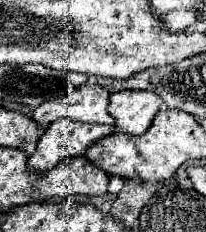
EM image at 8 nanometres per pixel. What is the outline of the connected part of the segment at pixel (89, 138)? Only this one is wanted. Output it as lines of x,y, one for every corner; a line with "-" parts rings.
58,119
50,123
42,139
38,141
36,153
28,157
28,165
38,171
54,169
60,161
84,155
84,151
98,139
112,135
116,129
110,125
78,123
70,119

